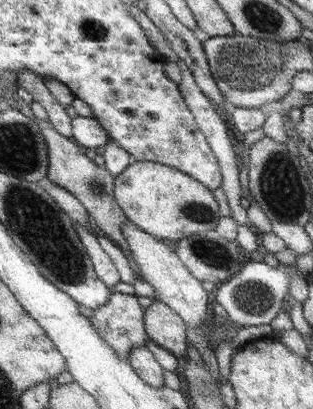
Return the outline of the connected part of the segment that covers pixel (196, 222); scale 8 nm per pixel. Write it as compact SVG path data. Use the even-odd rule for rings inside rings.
M135 160L129 164L121 175L115 177L115 198L129 222L149 232L149 235L155 236L158 240L181 240L197 232L215 230L220 223L220 207L217 207L216 197L213 197L209 188L193 176L161 163Z

